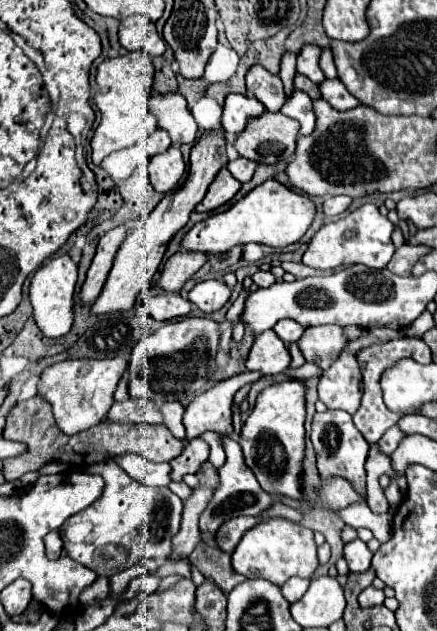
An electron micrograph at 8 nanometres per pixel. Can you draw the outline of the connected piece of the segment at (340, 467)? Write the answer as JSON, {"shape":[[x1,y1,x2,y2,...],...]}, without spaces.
{"shape":[[326,411,316,413,312,421,312,445,318,457,318,473,320,475,342,475,348,477,350,483,358,485,360,491,366,487,366,455,368,455,368,441,362,439,362,433,354,427,352,415,346,411]]}

